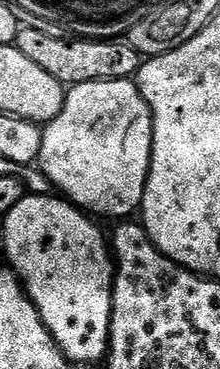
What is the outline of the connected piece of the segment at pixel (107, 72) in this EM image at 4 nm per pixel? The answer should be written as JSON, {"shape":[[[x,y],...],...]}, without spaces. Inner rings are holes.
{"shape":[[[23,25],[19,29],[16,45],[20,52],[24,52],[24,56],[28,56],[28,60],[33,60],[39,68],[44,68],[48,76],[56,76],[56,80],[67,88],[85,82],[133,79],[144,61],[143,55],[138,54],[136,48],[132,48],[126,40],[97,42],[94,38],[78,38],[73,42],[70,38],[37,30],[34,26]]]}

